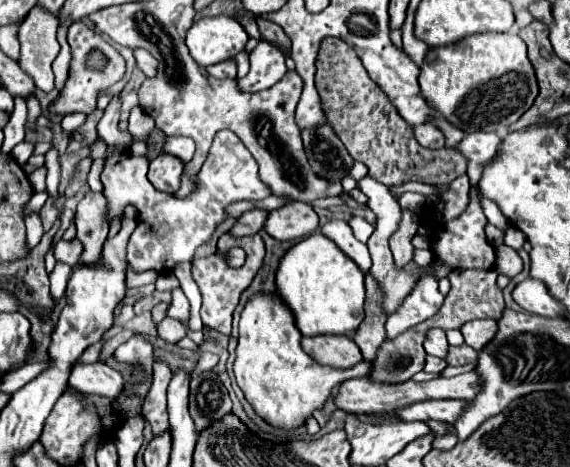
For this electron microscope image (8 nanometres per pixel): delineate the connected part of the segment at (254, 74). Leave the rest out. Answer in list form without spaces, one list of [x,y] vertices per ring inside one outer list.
[[[259,41],[259,45],[251,51],[249,57],[251,71],[243,79],[237,79],[237,87],[241,91],[263,91],[275,85],[287,71],[283,51],[267,41]]]

